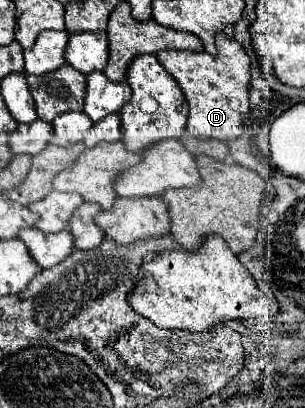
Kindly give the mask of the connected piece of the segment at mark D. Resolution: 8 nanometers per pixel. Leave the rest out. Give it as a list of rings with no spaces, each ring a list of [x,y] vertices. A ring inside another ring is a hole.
[[[219,33],[217,37],[217,53],[209,55],[207,51],[161,51],[157,53],[159,63],[177,79],[187,103],[189,103],[189,119],[187,131],[193,137],[231,141],[243,133],[243,115],[249,113],[249,85],[251,59],[243,51],[241,43]]]

